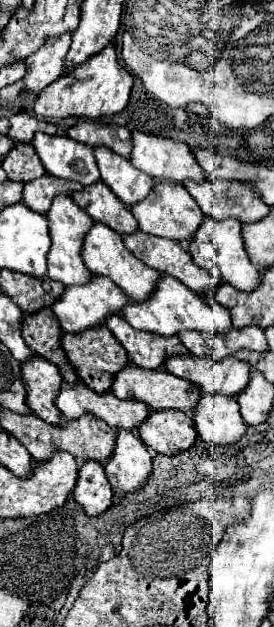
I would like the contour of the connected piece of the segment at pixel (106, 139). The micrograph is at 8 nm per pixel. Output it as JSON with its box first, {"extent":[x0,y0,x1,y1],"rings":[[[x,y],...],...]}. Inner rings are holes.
{"extent":[67,119,131,159],"rings":[[[85,119],[79,121],[75,127],[71,127],[67,135],[77,143],[89,147],[107,147],[125,159],[131,157],[131,133],[125,127],[109,127]]]}

